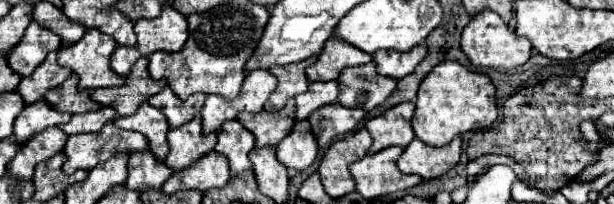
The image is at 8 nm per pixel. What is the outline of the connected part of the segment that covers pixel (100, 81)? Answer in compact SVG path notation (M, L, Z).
M89 29L77 43L59 49L57 61L79 75L79 89L115 87L125 83L125 77L117 77L109 65L115 47L117 43L113 37L97 29Z

